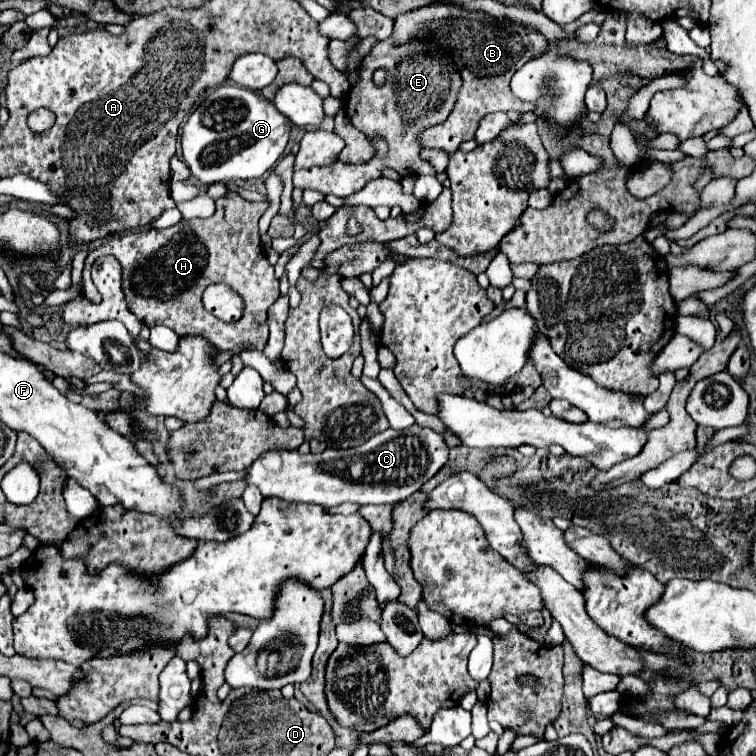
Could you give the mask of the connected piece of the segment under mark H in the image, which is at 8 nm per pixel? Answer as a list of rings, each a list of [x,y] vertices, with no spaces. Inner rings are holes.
[[[228,194],[218,200],[216,214],[206,220],[182,220],[164,230],[144,228],[114,236],[88,254],[82,272],[82,294],[88,300],[98,300],[90,268],[96,258],[112,254],[122,264],[122,288],[128,308],[144,324],[168,326],[178,336],[202,334],[220,350],[230,350],[240,344],[250,344],[250,350],[264,350],[268,342],[266,310],[280,296],[280,280],[274,274],[274,266],[266,260],[258,234],[258,220],[266,208],[268,202],[248,202],[238,194]],[[218,282],[232,286],[244,298],[244,316],[234,324],[218,320],[202,306],[204,288]]]

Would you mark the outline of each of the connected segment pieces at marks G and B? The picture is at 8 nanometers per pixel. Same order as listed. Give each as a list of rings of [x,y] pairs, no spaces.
[[[218,86],[206,94],[182,128],[184,162],[192,176],[210,186],[214,182],[250,180],[268,172],[290,140],[292,122],[272,102],[240,86]]]
[[[436,2],[436,6],[424,6],[414,12],[406,12],[394,22],[394,40],[398,44],[412,38],[434,38],[448,56],[454,52],[454,62],[460,68],[464,86],[460,98],[444,124],[436,124],[422,132],[420,142],[424,148],[442,148],[448,154],[456,152],[462,142],[474,138],[480,120],[490,112],[510,112],[510,110],[534,110],[536,104],[516,98],[510,90],[512,74],[524,66],[528,60],[544,54],[546,38],[524,26],[512,22],[500,22],[488,14],[466,12],[452,4]]]

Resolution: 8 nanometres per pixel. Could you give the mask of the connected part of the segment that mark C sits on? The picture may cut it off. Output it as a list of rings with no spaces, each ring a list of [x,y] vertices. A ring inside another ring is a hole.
[[[414,424],[406,430],[388,428],[380,434],[374,434],[362,446],[348,448],[348,450],[328,448],[322,454],[312,454],[308,448],[308,442],[304,442],[296,450],[270,450],[268,454],[262,454],[248,468],[248,478],[244,482],[256,484],[264,498],[278,496],[288,502],[310,502],[310,504],[320,504],[320,506],[338,506],[342,502],[356,502],[360,506],[394,504],[394,502],[402,502],[404,498],[420,490],[420,486],[428,482],[446,462],[448,462],[448,446],[444,442],[444,436],[430,428],[422,428]]]

